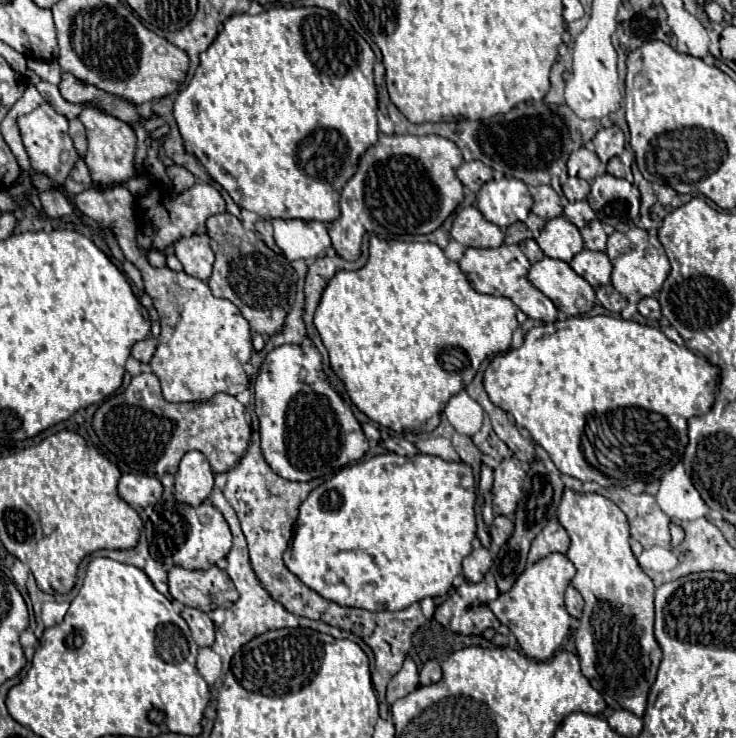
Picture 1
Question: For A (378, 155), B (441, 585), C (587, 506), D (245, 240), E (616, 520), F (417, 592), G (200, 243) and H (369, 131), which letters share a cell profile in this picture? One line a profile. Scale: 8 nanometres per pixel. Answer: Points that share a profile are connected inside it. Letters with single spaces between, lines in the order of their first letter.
A
B F
C E
D
G
H

